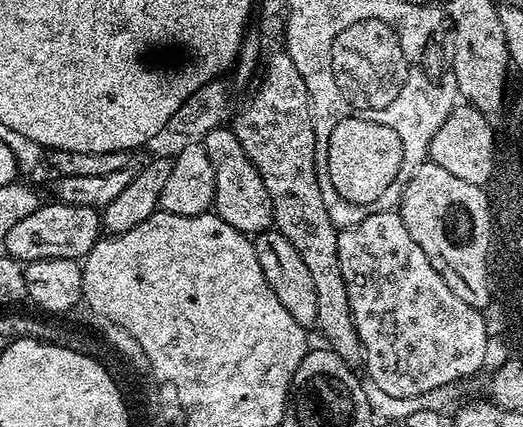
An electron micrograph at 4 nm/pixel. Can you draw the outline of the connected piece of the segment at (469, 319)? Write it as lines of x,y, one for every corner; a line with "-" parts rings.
400,211
373,212
367,218
363,218
363,222
352,224
349,228
340,229
337,234
337,241
339,242
339,262
353,310
353,321
357,326
357,333
361,336
363,368
369,371
374,386
383,395
394,396
397,400
409,400
412,396
421,396
424,392
433,392
436,388
443,387
444,384
453,384
456,380
463,379
464,376
476,377
478,375
477,364
485,366
485,363
481,360
482,353
488,352
487,326
485,325
484,315
478,309
472,308
467,302
463,302
463,298
455,295
451,286
447,286
447,282
443,282
443,278
435,270
435,266
431,266
427,254
423,254
423,250
419,250
415,238
411,238

